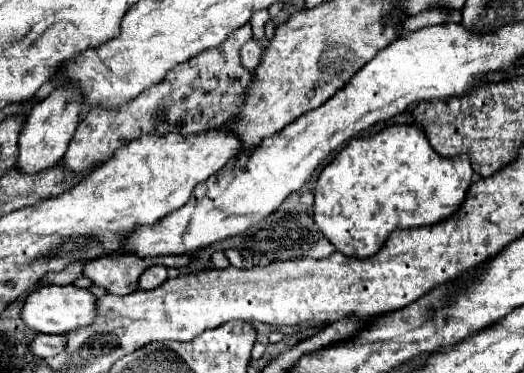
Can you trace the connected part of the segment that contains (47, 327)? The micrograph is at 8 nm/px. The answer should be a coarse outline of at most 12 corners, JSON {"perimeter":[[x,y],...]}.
{"perimeter":[[49,285],[25,297],[19,319],[39,333],[91,325],[95,295]]}

